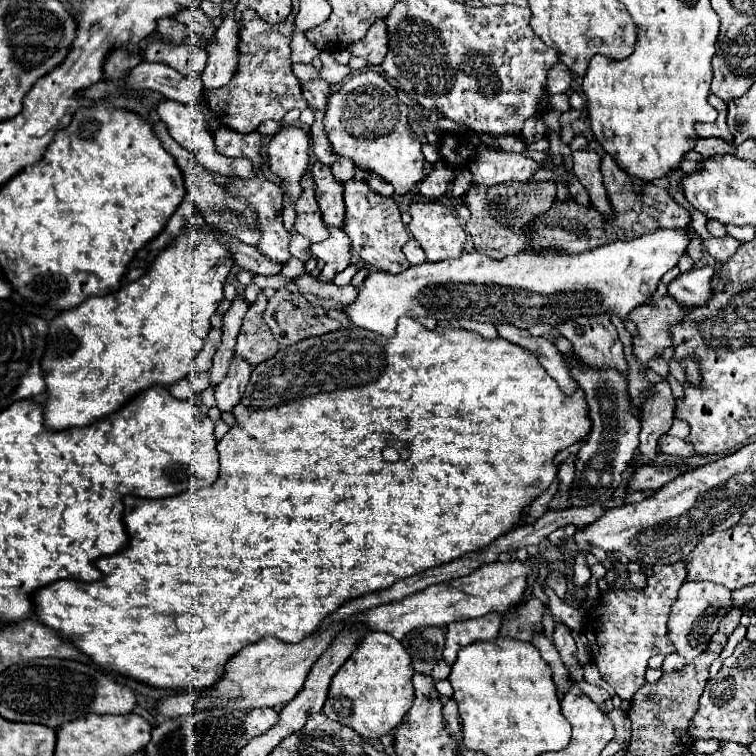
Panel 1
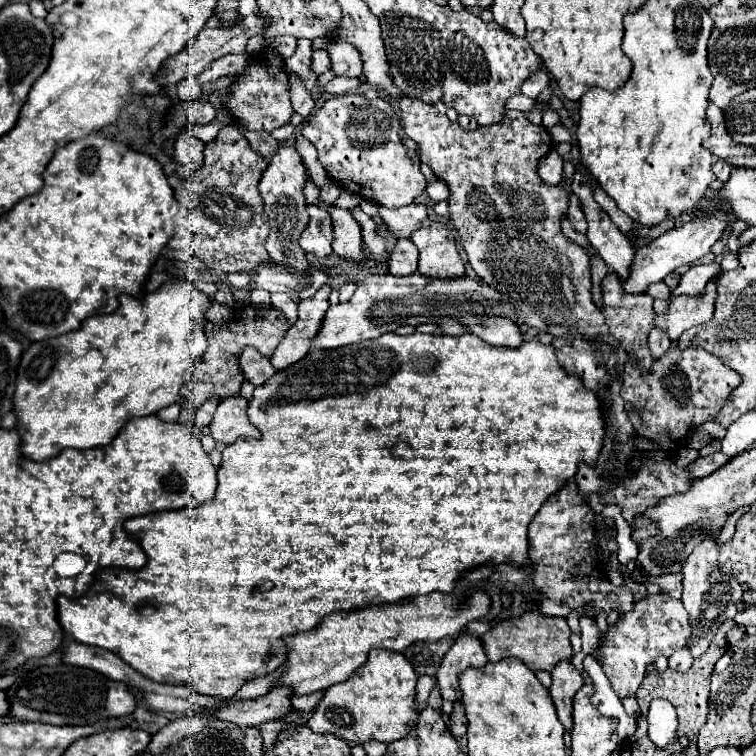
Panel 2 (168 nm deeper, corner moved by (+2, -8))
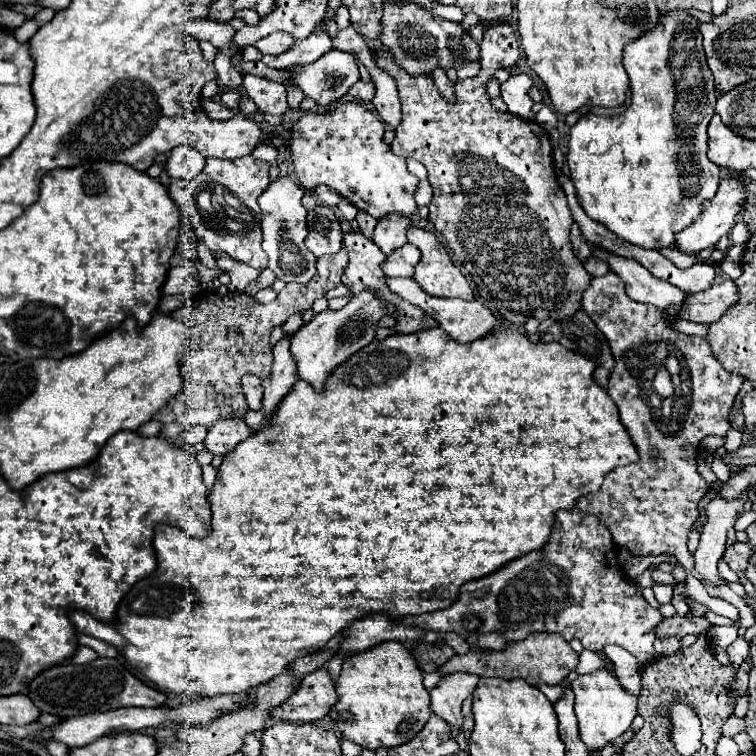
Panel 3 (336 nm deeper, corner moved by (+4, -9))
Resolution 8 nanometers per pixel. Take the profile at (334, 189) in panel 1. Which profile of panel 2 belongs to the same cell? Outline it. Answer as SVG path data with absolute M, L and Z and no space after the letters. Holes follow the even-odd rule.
M331 205L329 207L333 219L333 253L339 257L347 257L359 263L367 261L367 255L361 245L361 229L349 211Z

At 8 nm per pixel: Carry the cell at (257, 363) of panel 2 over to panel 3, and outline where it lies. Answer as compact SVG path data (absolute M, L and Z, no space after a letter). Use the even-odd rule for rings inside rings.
M247 374L241 378L241 388L247 398L247 404L251 410L261 410L261 398L263 398L263 386L261 380L253 374Z

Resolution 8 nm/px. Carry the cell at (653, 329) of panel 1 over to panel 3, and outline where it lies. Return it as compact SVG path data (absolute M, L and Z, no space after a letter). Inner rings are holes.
M719 272L709 290L687 296L685 312L679 316L683 320L691 320L691 322L713 324L725 314L725 310L735 306L737 298L739 298L737 284L727 274Z

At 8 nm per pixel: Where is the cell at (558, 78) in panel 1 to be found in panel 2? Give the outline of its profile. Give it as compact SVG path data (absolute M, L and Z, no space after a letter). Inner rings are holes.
M537 71L537 73L533 73L533 75L523 83L521 93L527 95L527 97L531 97L531 99L537 99L539 93L541 93L543 89L547 89L547 87L551 87L551 77L549 77L545 71Z

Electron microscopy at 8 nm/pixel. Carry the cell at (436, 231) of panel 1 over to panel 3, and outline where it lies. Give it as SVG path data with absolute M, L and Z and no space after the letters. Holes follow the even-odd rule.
M413 224L407 228L407 240L421 250L421 262L415 268L413 278L427 294L439 298L473 300L471 286L459 268L455 268L449 252L435 234Z

